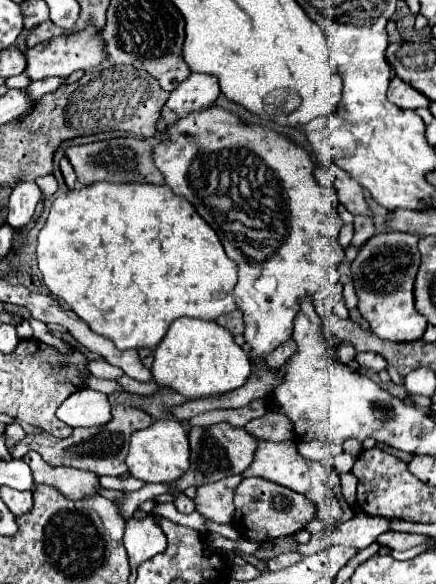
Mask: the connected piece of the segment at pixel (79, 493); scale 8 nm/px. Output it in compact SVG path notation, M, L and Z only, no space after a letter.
M29 452L29 456L25 456L23 460L29 464L35 484L55 486L61 494L65 494L71 500L81 500L97 494L99 478L93 472L69 466L51 466L45 460L41 460L37 452Z

